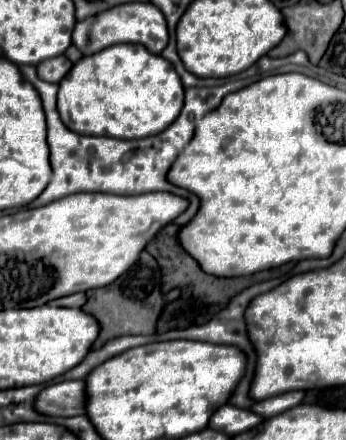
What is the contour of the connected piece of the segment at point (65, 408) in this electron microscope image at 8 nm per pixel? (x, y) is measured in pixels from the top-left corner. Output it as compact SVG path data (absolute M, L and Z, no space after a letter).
M83 380L59 382L41 390L35 408L47 416L81 416L87 414L87 386Z

